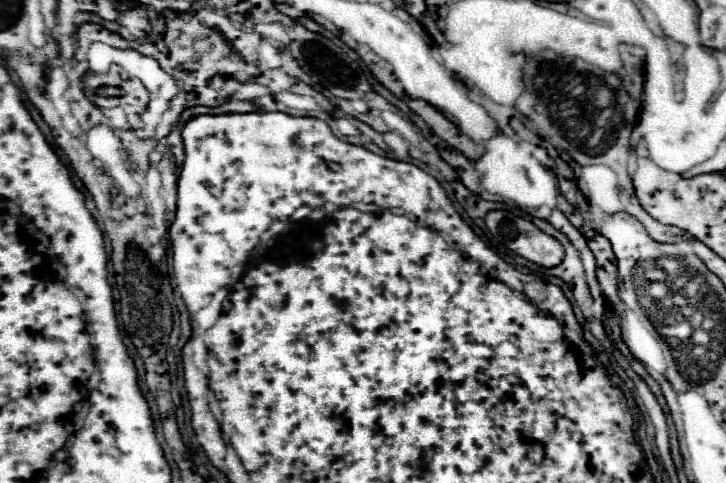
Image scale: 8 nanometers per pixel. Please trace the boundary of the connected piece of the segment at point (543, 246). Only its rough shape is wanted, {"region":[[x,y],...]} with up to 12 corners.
{"region":[[491,210],[485,224],[503,246],[539,266],[563,246],[521,216]]}

